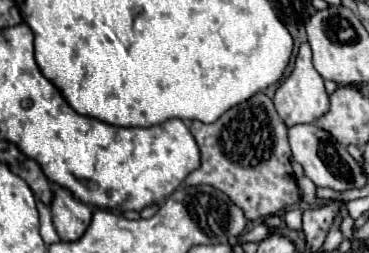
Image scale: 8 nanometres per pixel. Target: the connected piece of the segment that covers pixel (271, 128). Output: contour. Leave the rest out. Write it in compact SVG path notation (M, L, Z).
M258 92L250 100L230 108L212 124L192 120L188 122L188 128L198 142L202 166L186 176L186 184L208 184L218 188L238 204L238 208L242 208L250 222L260 222L278 210L300 202L300 192L290 164L292 154L286 126L278 120L278 112L264 92Z

